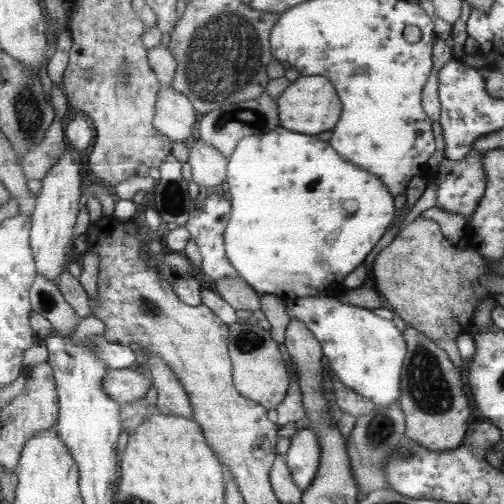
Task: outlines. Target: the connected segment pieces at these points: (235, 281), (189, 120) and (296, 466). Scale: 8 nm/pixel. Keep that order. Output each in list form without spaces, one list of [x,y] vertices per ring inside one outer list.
[[[240,276],[216,280],[216,292],[220,297],[237,310],[256,311],[261,308],[261,295]]]
[[[162,87],[156,102],[154,125],[172,142],[187,142],[196,122],[196,110],[187,95]]]
[[[307,426],[292,437],[290,449],[287,451],[286,462],[294,484],[300,490],[306,490],[314,484],[319,474],[323,450],[319,446],[318,435]]]

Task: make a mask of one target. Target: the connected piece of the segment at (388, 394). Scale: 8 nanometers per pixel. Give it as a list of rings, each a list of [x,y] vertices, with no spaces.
[[[337,295],[287,299],[290,320],[300,320],[321,345],[324,359],[330,362],[339,382],[375,402],[377,409],[399,403],[402,396],[402,370],[408,345],[394,322],[379,318],[374,310],[340,302]]]

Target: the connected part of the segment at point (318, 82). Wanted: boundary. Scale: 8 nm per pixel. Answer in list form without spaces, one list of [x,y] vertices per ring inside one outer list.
[[[302,76],[298,78],[278,100],[280,102],[279,118],[284,118],[282,128],[300,130],[300,134],[320,134],[332,130],[340,118],[342,106],[336,96],[336,90],[324,76]]]

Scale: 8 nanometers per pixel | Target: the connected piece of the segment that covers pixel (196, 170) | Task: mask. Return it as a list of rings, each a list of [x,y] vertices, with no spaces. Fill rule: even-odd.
[[[196,138],[190,144],[189,163],[192,181],[198,186],[222,186],[226,178],[228,156],[220,153],[215,146],[208,145]]]

